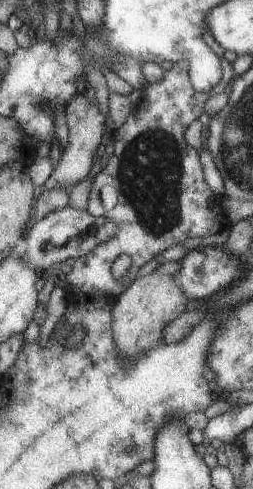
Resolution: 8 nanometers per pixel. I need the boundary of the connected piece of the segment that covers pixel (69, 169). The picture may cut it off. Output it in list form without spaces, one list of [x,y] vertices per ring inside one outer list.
[[[77,93],[65,105],[67,115],[67,127],[69,128],[69,142],[63,150],[58,165],[48,177],[44,186],[39,189],[53,190],[64,188],[70,193],[74,186],[95,171],[93,158],[96,155],[102,135],[104,133],[105,118],[98,109],[98,103],[90,103],[83,93]]]

